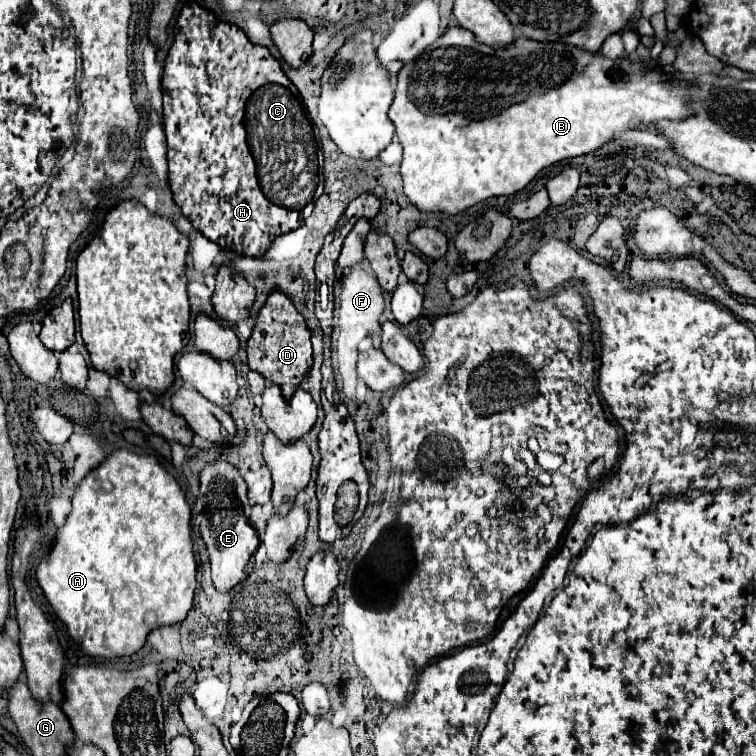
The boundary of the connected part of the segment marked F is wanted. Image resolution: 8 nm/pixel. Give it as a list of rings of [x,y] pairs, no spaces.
[[[355,265],[347,279],[343,281],[341,289],[341,307],[339,307],[339,339],[337,339],[337,359],[339,359],[339,373],[343,379],[343,395],[355,401],[355,387],[357,387],[357,345],[365,337],[373,339],[373,347],[381,347],[381,313],[385,307],[383,289],[375,277],[371,277],[361,265]]]

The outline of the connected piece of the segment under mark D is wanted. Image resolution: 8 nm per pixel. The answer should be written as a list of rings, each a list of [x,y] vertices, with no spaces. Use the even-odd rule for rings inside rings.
[[[275,291],[263,305],[253,335],[247,341],[247,363],[251,371],[257,371],[269,383],[279,385],[285,401],[289,401],[297,387],[301,385],[301,381],[309,377],[313,363],[311,333],[305,325],[305,319],[297,313],[295,305],[287,299],[287,295]]]

